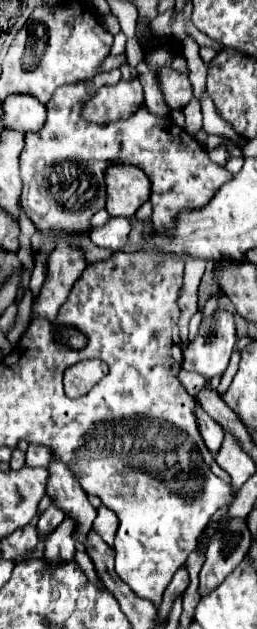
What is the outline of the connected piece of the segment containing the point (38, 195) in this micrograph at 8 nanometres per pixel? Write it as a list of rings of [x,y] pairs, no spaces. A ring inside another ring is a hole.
[[[111,70],[95,76],[93,80],[85,84],[67,84],[59,88],[53,98],[47,102],[47,122],[39,132],[27,132],[25,134],[25,148],[21,152],[21,180],[23,180],[23,194],[21,194],[21,206],[25,208],[27,216],[35,222],[35,226],[43,232],[49,228],[59,228],[67,232],[87,232],[89,230],[89,218],[105,208],[105,184],[103,184],[103,170],[111,164],[135,164],[139,166],[151,180],[152,204],[151,222],[155,226],[155,232],[165,232],[175,226],[175,220],[179,212],[185,210],[197,210],[211,202],[215,192],[231,180],[231,172],[227,172],[223,166],[217,166],[209,160],[207,150],[189,136],[183,128],[179,128],[171,118],[157,118],[153,116],[145,103],[135,116],[129,120],[111,122],[107,126],[87,124],[79,116],[79,108],[85,100],[89,100],[101,86],[119,82],[121,72]]]

